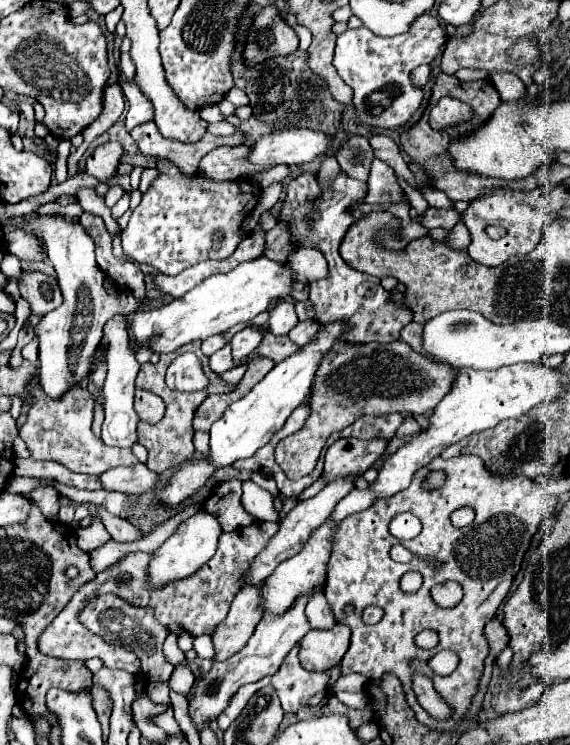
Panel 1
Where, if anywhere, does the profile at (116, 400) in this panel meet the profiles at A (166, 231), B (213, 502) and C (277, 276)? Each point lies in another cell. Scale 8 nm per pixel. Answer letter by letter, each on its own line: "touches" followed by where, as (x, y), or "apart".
A: apart
B: apart
C: touches (129, 335)

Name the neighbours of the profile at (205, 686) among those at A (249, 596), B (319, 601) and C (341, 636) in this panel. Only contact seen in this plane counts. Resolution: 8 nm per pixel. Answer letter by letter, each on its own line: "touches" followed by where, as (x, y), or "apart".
A: touches (245, 642)
B: touches (305, 612)
C: touches (302, 637)

